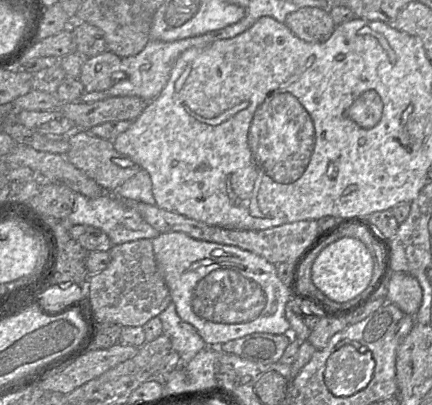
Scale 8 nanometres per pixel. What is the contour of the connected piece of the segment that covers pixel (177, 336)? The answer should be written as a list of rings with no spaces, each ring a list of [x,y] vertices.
[[[173,301],[158,317],[163,325],[163,333],[171,340],[172,350],[176,351],[184,362],[189,362],[207,346],[195,327],[181,319]]]

